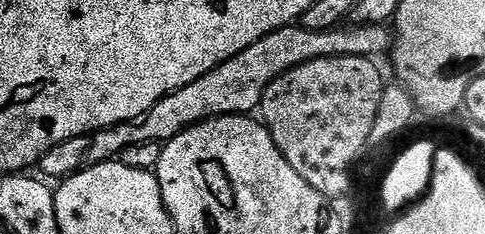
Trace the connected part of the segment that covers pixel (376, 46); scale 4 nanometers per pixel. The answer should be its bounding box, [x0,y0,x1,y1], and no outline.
[86,24,392,166]

